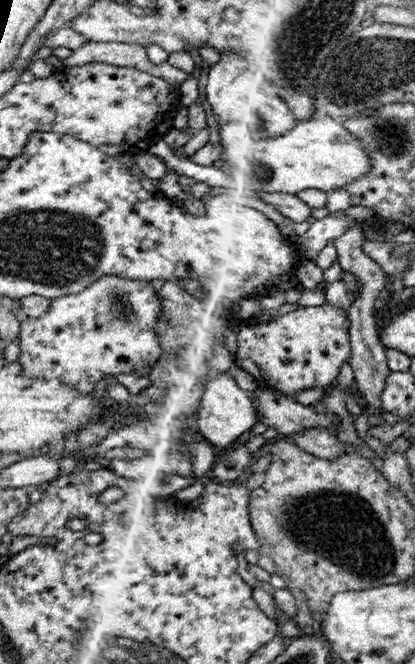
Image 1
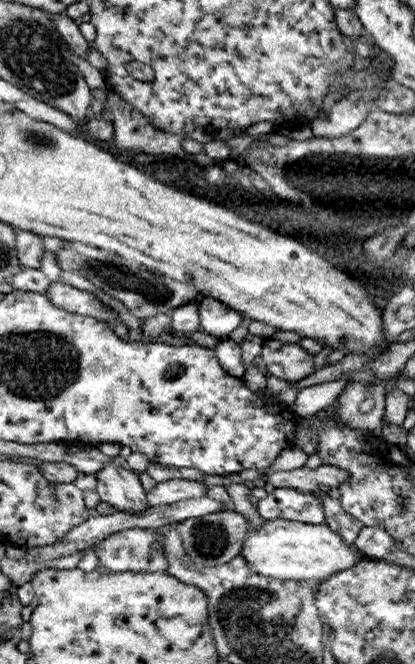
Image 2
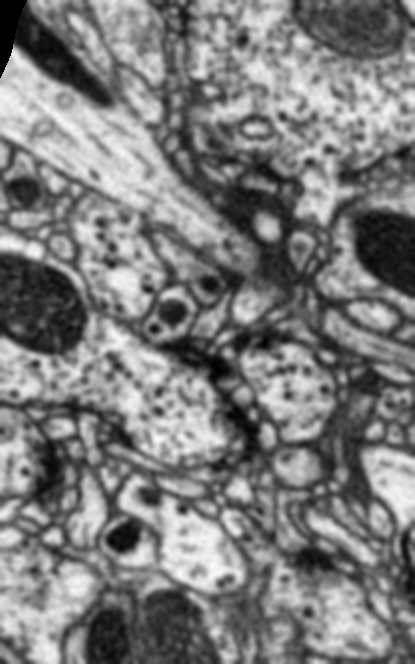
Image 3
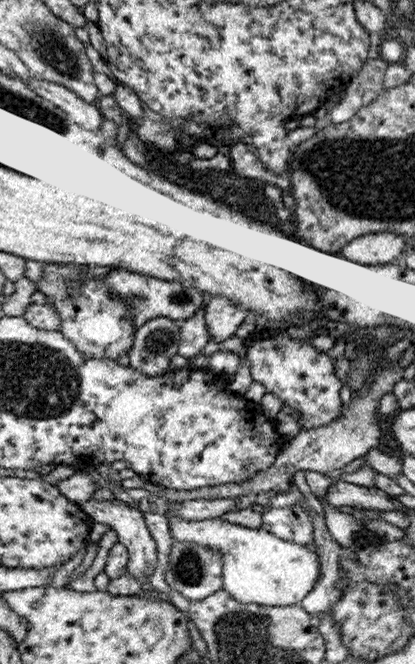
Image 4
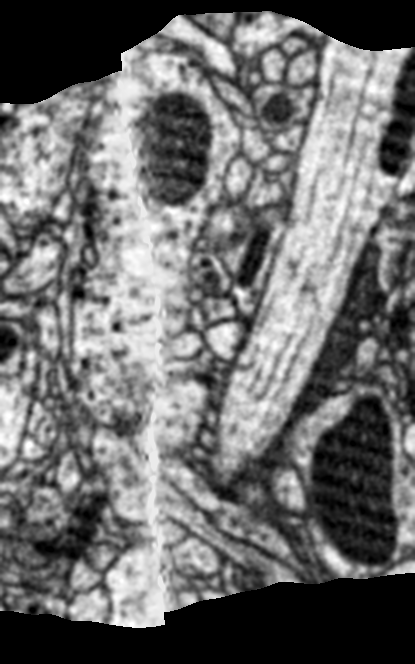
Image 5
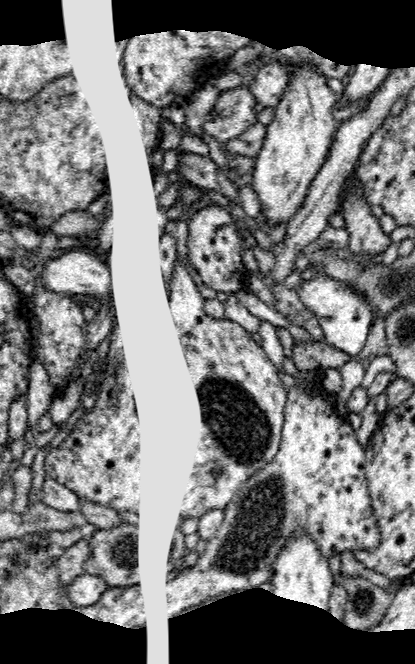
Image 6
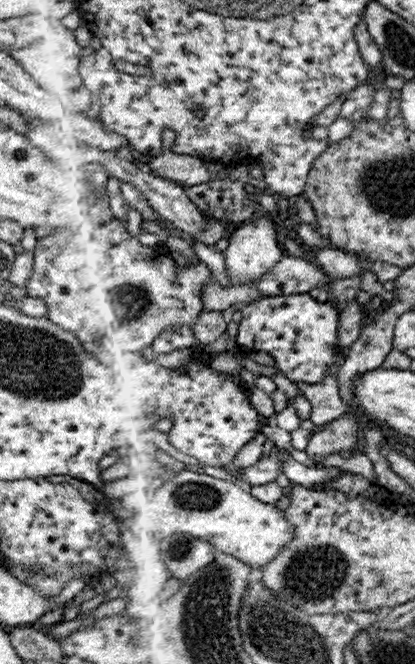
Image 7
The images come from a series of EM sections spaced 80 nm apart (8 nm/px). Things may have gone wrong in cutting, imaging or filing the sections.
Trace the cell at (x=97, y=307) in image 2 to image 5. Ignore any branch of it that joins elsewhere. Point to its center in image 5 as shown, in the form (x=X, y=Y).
(x=239, y=173)

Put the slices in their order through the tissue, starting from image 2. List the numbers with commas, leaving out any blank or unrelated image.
2, 5, 4, 3, 1, 7, 6

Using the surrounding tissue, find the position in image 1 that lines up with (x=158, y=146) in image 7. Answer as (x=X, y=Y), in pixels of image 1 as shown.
(x=108, y=477)

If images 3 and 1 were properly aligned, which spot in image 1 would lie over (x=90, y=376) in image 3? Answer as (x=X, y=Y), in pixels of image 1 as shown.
(x=140, y=221)

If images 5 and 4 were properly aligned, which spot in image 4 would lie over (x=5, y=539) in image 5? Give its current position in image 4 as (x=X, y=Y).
(x=395, y=555)

